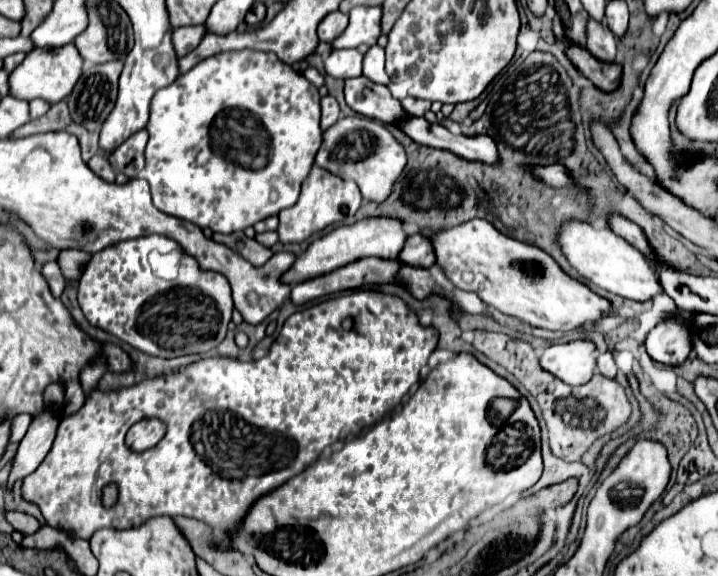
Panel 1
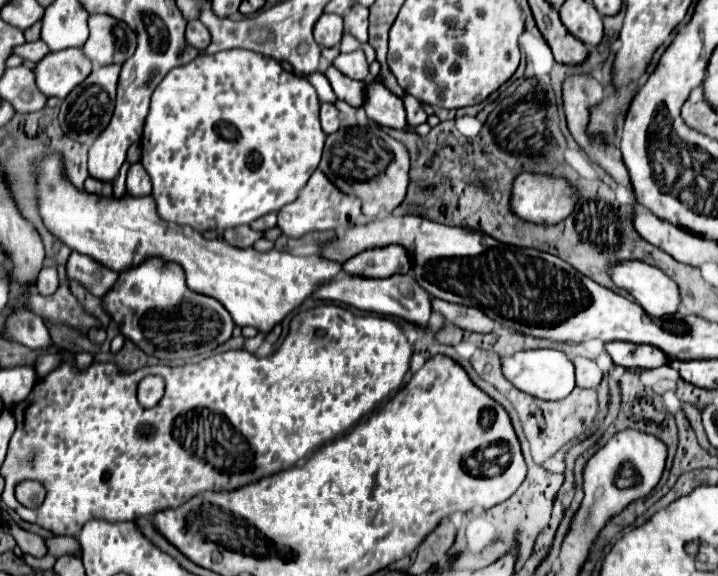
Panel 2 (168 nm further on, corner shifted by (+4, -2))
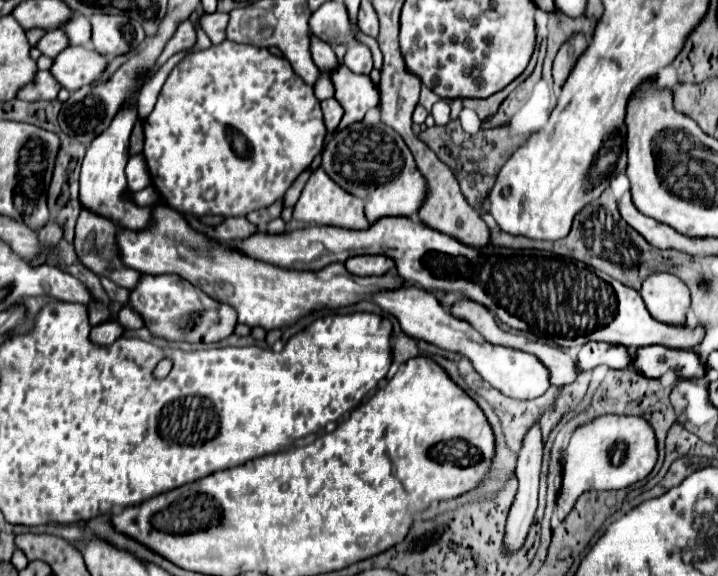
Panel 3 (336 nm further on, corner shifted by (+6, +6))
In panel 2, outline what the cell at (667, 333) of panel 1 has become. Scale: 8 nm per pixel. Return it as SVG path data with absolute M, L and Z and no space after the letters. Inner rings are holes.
M608 342L608 354L612 356L614 364L624 368L658 368L670 362L670 358L650 344L630 344L630 342Z

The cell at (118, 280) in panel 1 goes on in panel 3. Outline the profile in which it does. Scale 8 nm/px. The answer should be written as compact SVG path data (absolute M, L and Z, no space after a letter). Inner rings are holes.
M144 274L138 282L138 288L132 290L128 302L146 322L146 328L170 342L220 342L228 338L236 324L236 310L228 304L222 304L180 276L148 276Z

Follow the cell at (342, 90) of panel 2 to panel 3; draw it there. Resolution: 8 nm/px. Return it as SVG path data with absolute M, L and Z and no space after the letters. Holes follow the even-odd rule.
M310 34L312 40L310 40L310 52L312 52L312 60L314 64L322 70L322 72L328 72L328 68L332 68L332 64L340 66L338 60L336 60L336 54L332 50L330 44L324 44L324 40L318 40L314 34Z

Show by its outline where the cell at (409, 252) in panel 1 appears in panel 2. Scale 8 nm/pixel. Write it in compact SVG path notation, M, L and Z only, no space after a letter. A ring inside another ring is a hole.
M390 244L384 248L370 248L352 256L344 270L348 274L358 274L366 278L386 278L392 274L408 274L412 268L412 258L408 250L400 244Z

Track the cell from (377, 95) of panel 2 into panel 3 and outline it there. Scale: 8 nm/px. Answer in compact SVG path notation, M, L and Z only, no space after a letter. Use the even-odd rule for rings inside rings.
M338 66L330 70L328 76L336 90L334 98L344 108L344 118L338 130L344 130L346 126L360 122L370 108L378 106L380 94L368 76L356 76L346 66Z

